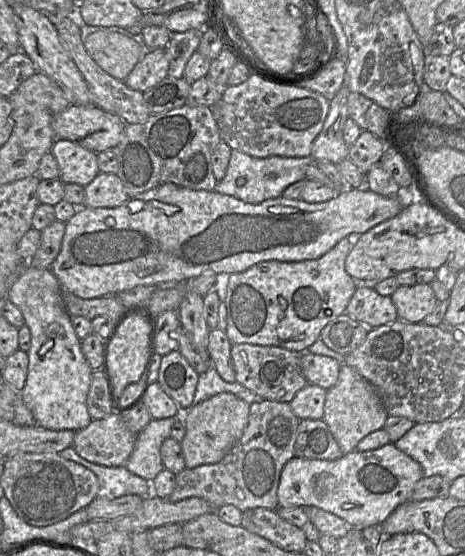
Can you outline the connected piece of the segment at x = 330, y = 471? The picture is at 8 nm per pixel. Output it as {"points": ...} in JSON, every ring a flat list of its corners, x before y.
{"points":[[393,443,365,452,352,452,336,460,294,457,282,472,277,491,278,505,283,508,315,506,343,519,350,528,379,526,397,506,409,500,415,484,423,478,422,467,414,459,396,449]]}

